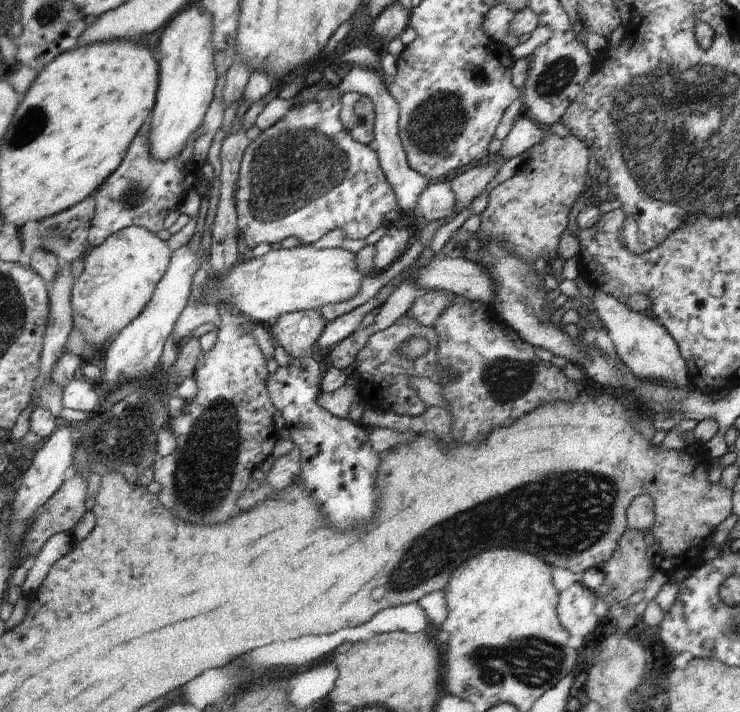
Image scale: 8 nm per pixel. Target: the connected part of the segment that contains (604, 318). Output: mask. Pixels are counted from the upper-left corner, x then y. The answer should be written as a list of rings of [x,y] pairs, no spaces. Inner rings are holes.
[[[594,288],[593,311],[599,319],[601,328],[606,328],[611,339],[616,356],[630,370],[630,373],[641,379],[665,381],[670,385],[684,387],[690,385],[684,360],[681,358],[678,346],[669,333],[649,314],[633,311],[625,303],[620,303],[615,297],[609,296]]]

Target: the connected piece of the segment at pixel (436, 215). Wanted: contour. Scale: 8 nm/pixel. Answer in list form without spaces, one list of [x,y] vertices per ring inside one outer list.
[[[449,181],[432,183],[419,199],[417,216],[429,222],[440,221],[455,216],[457,208],[457,195],[452,184]]]

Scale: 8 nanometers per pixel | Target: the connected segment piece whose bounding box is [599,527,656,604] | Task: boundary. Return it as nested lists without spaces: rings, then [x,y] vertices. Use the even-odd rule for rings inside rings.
[[[626,527],[617,543],[616,551],[607,563],[599,566],[603,573],[602,591],[610,595],[616,604],[624,604],[627,598],[637,592],[644,590],[651,574],[656,570],[653,559],[645,557],[644,532],[636,531]]]

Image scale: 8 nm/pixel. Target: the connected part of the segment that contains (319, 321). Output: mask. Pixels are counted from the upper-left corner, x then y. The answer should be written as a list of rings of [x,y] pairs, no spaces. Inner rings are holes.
[[[316,310],[295,311],[280,316],[269,329],[293,361],[311,356],[313,346],[328,327],[328,320]]]

